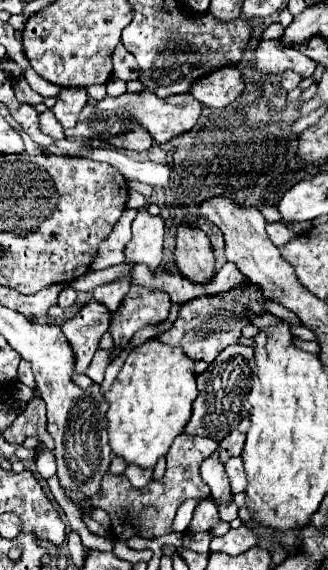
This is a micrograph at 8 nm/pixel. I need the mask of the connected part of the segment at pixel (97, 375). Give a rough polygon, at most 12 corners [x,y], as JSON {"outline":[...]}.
{"outline":[[98,350],[90,362],[86,374],[96,384],[104,380],[104,370],[110,364],[112,352]]}

